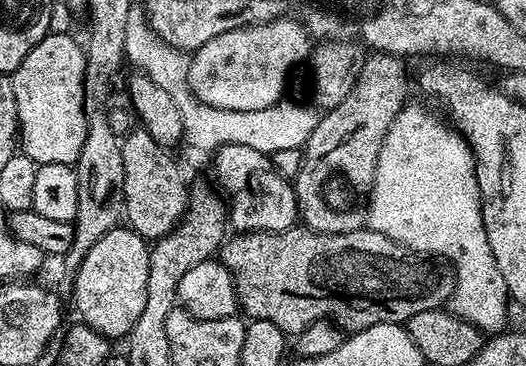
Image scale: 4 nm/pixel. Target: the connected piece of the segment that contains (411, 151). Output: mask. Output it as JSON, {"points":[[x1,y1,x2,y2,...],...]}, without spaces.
{"points":[[404,104,385,135,385,143,381,143,375,186,371,188,371,196,367,199,367,225,373,231,384,233,398,245,404,245,406,249,446,261,455,271,455,286,449,298,450,312,473,323,484,334,498,334,506,326,503,324,507,321,509,298,505,279,497,267,497,259,493,259,493,251,485,235,483,208,475,174,475,155,466,136,458,128,450,129,429,110,411,104]]}

